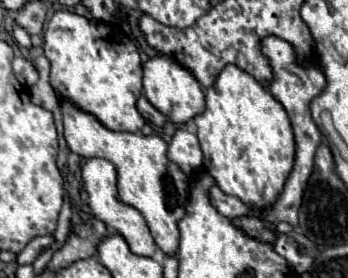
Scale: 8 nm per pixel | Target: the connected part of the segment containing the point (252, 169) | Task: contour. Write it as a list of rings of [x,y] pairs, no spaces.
[[[226,65],[220,71],[216,83],[204,89],[204,95],[206,95],[206,109],[204,113],[194,117],[194,123],[198,127],[198,139],[204,151],[206,171],[216,179],[216,185],[226,195],[236,195],[244,203],[254,205],[256,209],[268,207],[280,195],[294,165],[296,147],[286,109],[278,99],[272,97],[272,93],[264,85],[260,85],[250,73],[238,69],[236,65]]]

